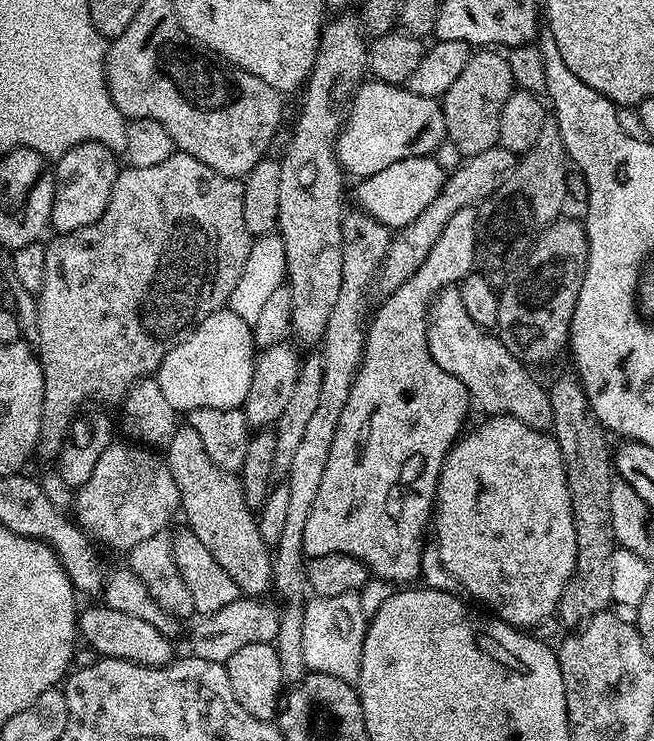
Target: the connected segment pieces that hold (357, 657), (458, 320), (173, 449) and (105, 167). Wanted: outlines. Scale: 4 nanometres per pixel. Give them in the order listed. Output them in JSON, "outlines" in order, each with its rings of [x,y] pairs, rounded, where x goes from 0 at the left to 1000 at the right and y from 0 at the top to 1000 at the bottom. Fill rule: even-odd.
{"outlines":[[[[511,802],[511,807],[477,804],[466,814],[462,834],[462,883],[466,903],[502,910],[523,920],[543,924],[550,916],[557,857],[563,837],[557,821],[544,807]]],[[[679,386],[671,390],[653,417],[651,436],[654,475],[661,486],[670,489],[682,505],[709,518],[726,549],[729,545],[740,559],[792,563],[827,580],[843,574],[844,549],[838,529],[826,525],[818,510],[795,493],[800,490],[786,479],[784,471],[769,463],[763,452],[751,453],[751,447],[735,443],[719,424],[713,424],[702,387]]],[[[286,575],[271,576],[265,591],[254,601],[254,625],[266,650],[272,656],[275,686],[281,691],[286,717],[295,718],[321,742],[327,758],[346,769],[369,800],[379,807],[398,807],[408,794],[417,792],[416,758],[419,754],[413,740],[404,735],[398,725],[398,713],[384,687],[373,677],[373,663],[367,644],[359,636],[347,637],[347,630],[321,623],[321,615],[309,596]]],[[[127,189],[119,197],[101,202],[86,217],[83,236],[86,255],[83,273],[76,282],[78,306],[90,314],[112,313],[113,309],[130,308],[142,302],[159,287],[165,277],[168,256],[177,244],[180,231],[179,206],[151,189]]]]}

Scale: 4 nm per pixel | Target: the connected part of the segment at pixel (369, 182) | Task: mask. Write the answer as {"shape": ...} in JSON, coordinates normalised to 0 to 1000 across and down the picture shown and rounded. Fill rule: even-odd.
{"shape":[[[653,209],[616,215],[578,235],[555,239],[544,256],[552,282],[592,308],[609,310],[630,302],[679,251],[682,232],[661,215]]]}

